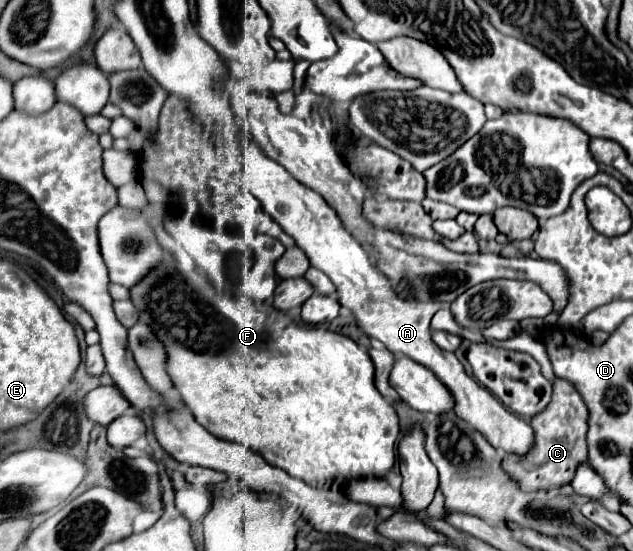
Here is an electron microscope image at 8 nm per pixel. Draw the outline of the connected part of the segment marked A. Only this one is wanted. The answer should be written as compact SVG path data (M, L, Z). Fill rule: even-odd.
M247 140L241 152L241 182L243 186L261 202L263 210L281 224L281 228L295 240L295 244L307 254L313 268L325 272L337 288L339 302L347 310L353 312L357 326L371 338L381 340L393 354L405 354L415 362L427 366L443 384L447 384L455 396L455 412L477 432L483 432L487 442L493 448L501 448L507 454L527 456L535 446L533 428L511 414L501 402L487 392L481 384L477 384L471 376L465 374L463 364L455 358L455 354L437 348L431 342L431 316L443 306L441 302L405 302L399 296L391 294L391 282L375 268L367 250L345 230L339 220L335 208L317 196L315 190L297 182L281 164L271 160L255 140Z

